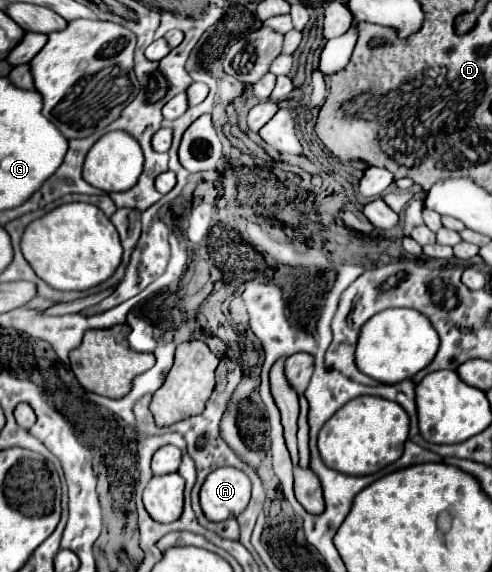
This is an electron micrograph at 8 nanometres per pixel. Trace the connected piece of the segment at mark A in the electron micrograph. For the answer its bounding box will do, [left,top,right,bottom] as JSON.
[200,467,250,521]

